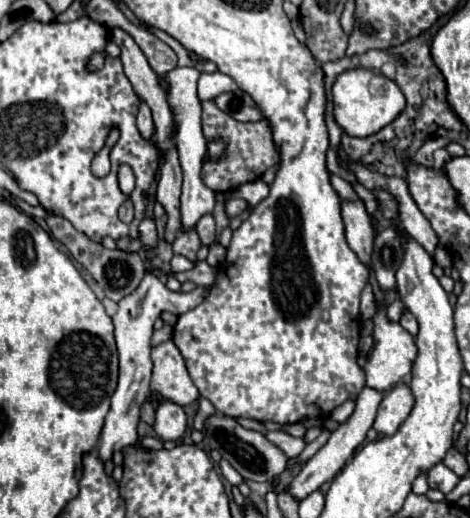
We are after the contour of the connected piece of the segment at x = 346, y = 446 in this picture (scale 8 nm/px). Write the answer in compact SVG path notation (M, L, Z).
M363 387L361 393L357 395L355 399L355 411L351 413L351 417L341 423L329 437L329 441L303 465L303 469L299 471L299 475L295 475L295 479L291 481L291 493L297 497L297 499L303 499L307 497L311 491L319 489L325 481L333 479L341 469L343 465L353 457L355 449L365 441L365 435L367 431L373 427L373 421L375 421L375 413L377 413L377 407L379 407L379 401L383 399L383 393L373 389L373 387Z

